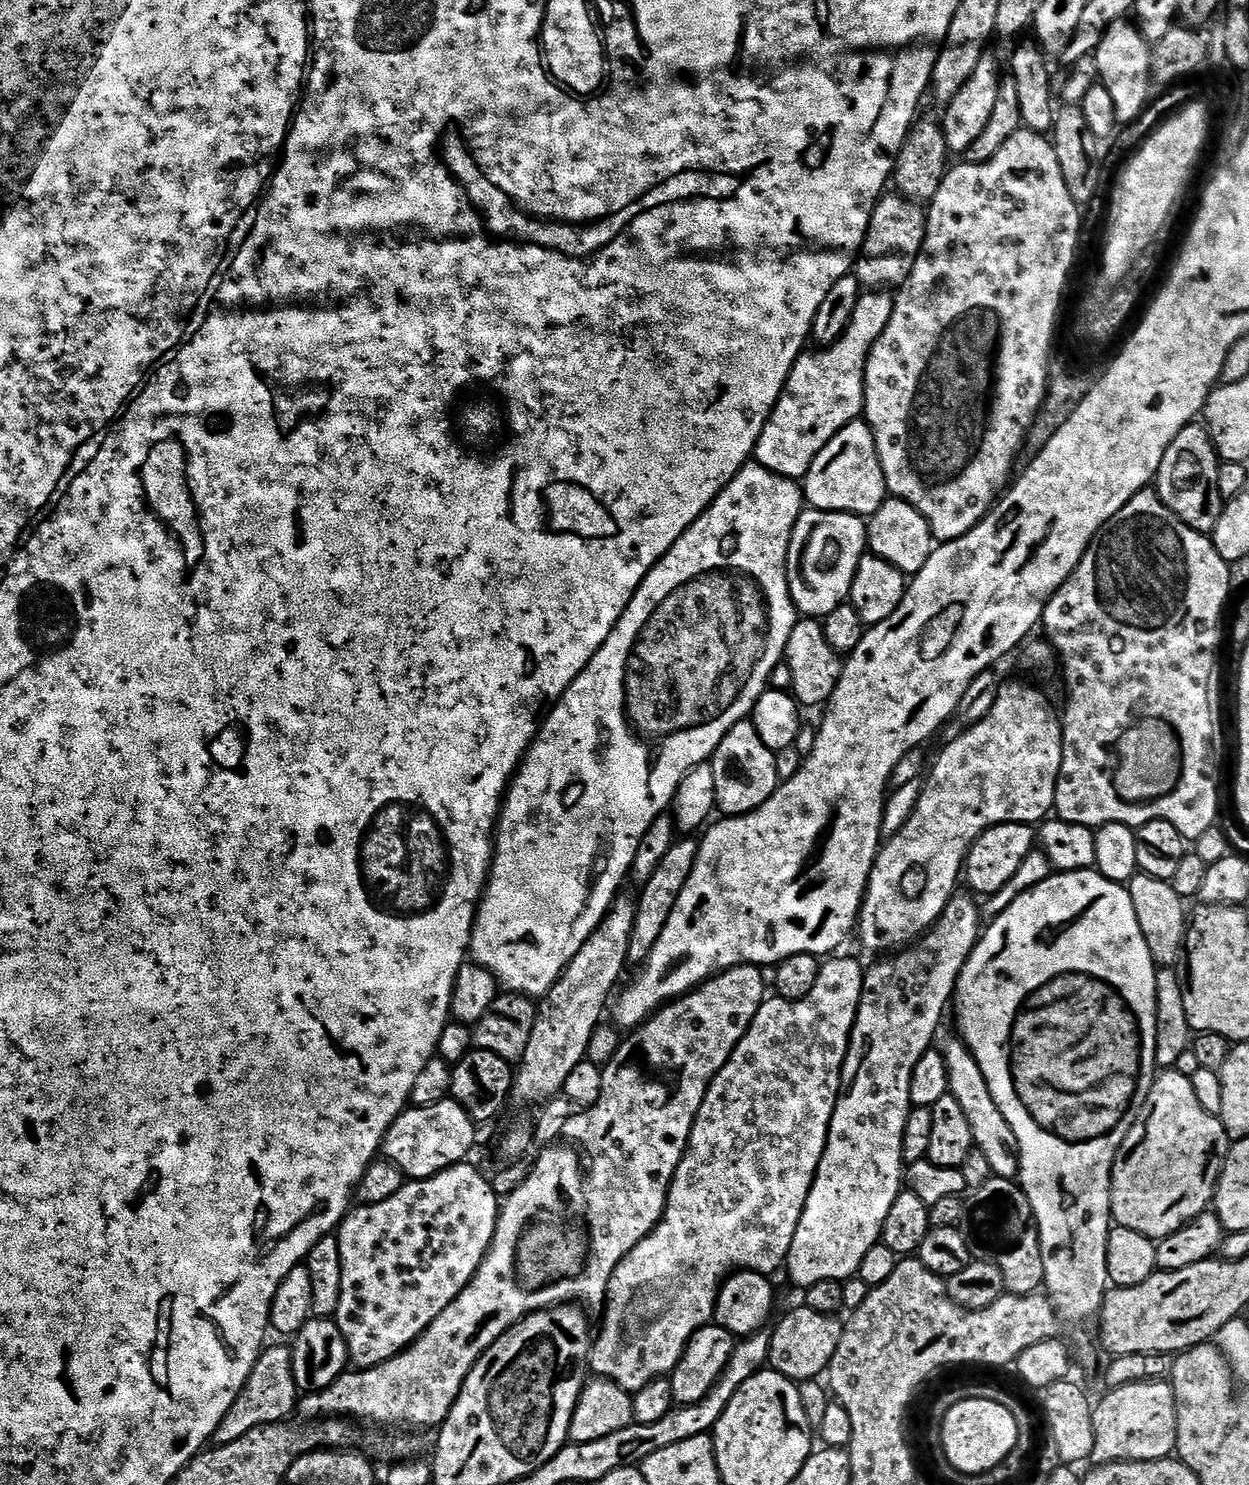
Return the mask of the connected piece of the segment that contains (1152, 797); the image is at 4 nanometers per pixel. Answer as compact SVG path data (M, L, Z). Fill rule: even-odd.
M1143 719L1132 725L1118 741L1116 754L1124 754L1126 762L1130 758L1130 766L1132 766L1130 770L1138 772L1138 774L1112 776L1118 790L1122 792L1122 796L1124 796L1126 802L1130 804L1143 805L1159 801L1181 783L1183 772L1179 766L1180 760L1183 760L1184 756L1174 730L1165 722L1165 719ZM1144 768L1150 768L1150 772L1152 770L1160 770L1160 772L1150 774Z

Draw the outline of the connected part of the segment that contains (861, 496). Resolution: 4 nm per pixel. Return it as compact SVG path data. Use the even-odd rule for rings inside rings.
M864 418L846 425L823 449L802 480L802 491L807 503L824 512L848 512L852 518L879 513L890 496L890 477L885 465L880 465L876 453L876 436Z

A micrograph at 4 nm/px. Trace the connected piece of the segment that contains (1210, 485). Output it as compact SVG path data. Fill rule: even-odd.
M1200 422L1189 424L1176 435L1174 442L1166 450L1164 460L1160 463L1160 470L1154 481L1154 488L1164 488L1164 497L1159 499L1159 503L1162 505L1165 500L1168 500L1168 503L1164 505L1166 509L1168 505L1172 504L1168 512L1174 508L1180 508L1180 512L1184 512L1184 516L1188 516L1188 520L1192 520L1191 528L1196 529L1197 532L1212 534L1221 514L1216 511L1216 500L1220 497L1218 480L1221 463L1222 459L1217 451L1217 445L1210 439L1205 425Z

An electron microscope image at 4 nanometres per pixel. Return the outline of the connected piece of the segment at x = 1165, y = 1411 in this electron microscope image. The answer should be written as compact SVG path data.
M1143 1382L1126 1385L1122 1389L1124 1401L1112 1424L1116 1427L1116 1448L1128 1462L1167 1460L1176 1452L1179 1438L1179 1406L1175 1390L1168 1382Z

